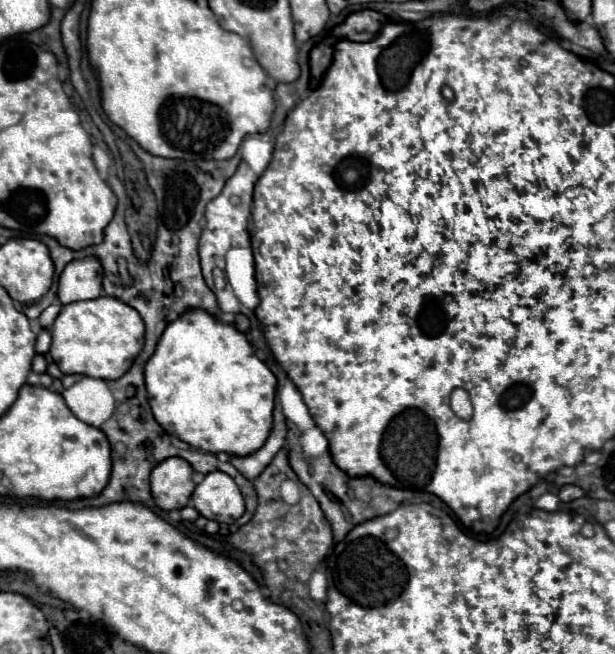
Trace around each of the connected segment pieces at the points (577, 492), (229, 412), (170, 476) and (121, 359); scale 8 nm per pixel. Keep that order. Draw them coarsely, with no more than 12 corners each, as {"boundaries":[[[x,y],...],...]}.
{"boundaries":[[[563,485],[557,493],[563,503],[585,495],[577,485]],[[203,309],[145,365],[151,411],[181,441],[251,455],[277,379]],[[163,459],[151,493],[165,509],[183,509],[193,495],[193,467]],[[101,295],[61,309],[51,357],[63,373],[119,379],[145,325]]]}

